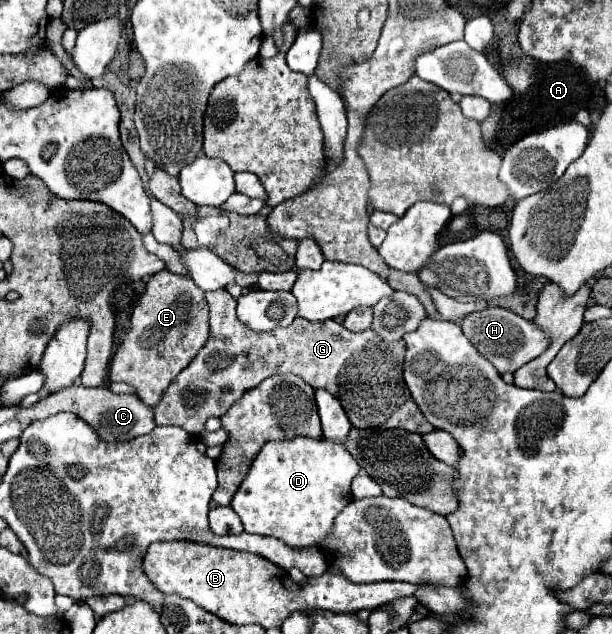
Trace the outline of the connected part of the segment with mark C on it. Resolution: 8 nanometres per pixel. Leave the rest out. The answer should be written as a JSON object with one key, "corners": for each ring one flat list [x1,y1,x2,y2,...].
{"corners":[[72,385,68,389,56,391,52,395,48,395,46,399,38,401,32,407,22,407,16,415,18,421,36,421,36,419,46,419,58,411,70,411,76,413,78,417,82,417,90,427,96,429,96,433,104,439,104,441,126,441,144,433,150,433,156,425,152,419,152,409,148,405,144,405,136,395,114,395,108,391,108,387,84,387,84,385]]}

